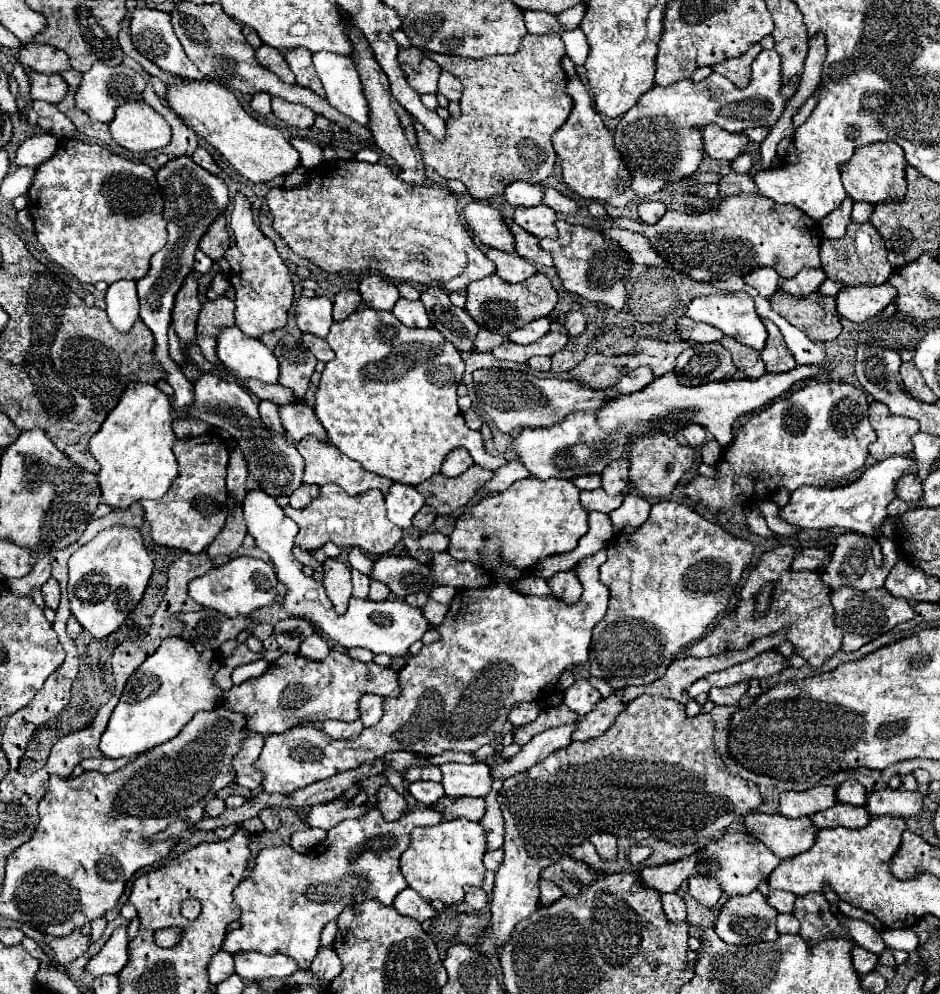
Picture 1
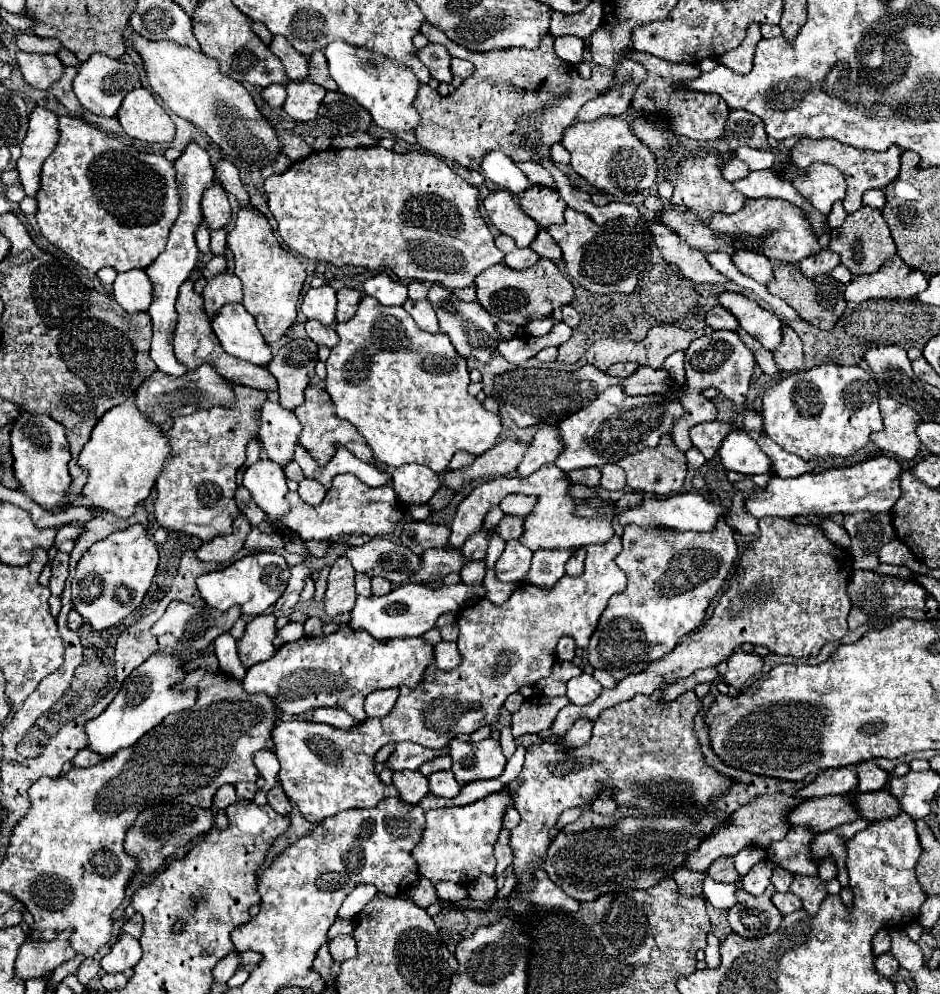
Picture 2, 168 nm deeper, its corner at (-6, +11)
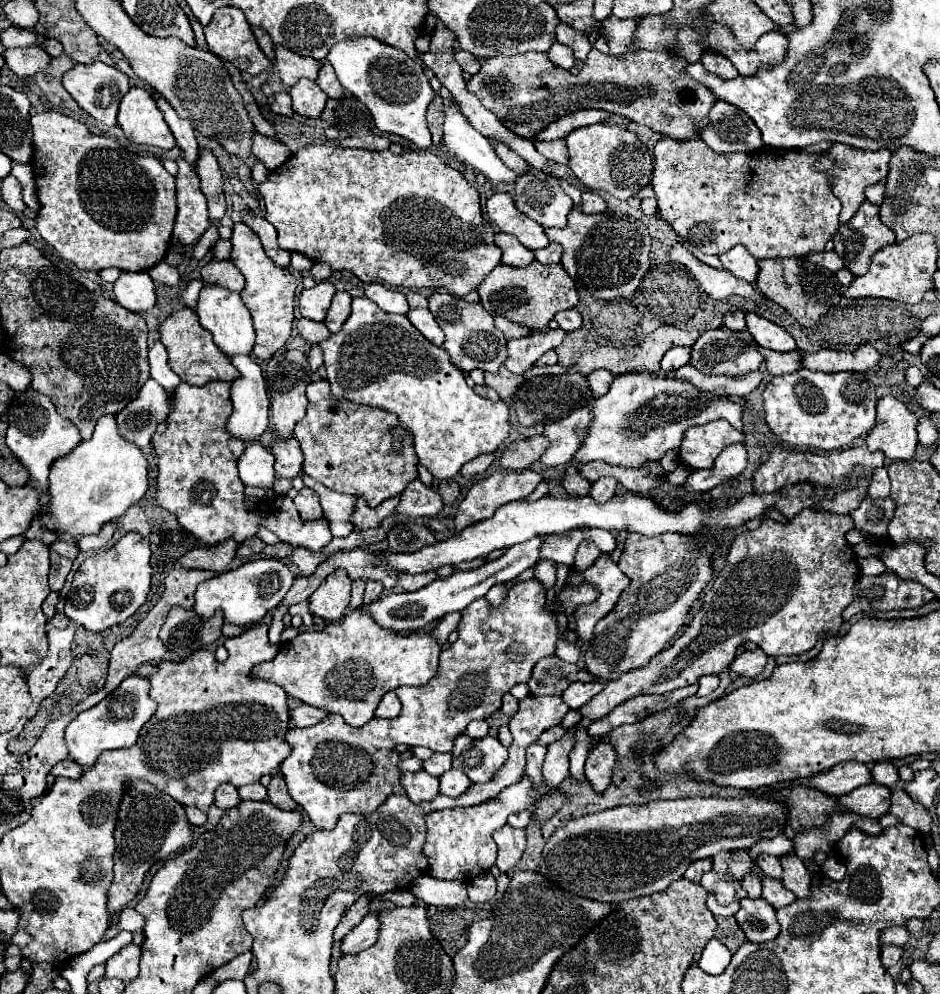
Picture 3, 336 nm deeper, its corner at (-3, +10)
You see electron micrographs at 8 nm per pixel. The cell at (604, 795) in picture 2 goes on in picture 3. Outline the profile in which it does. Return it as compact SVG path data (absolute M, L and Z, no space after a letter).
M596 743L586 761L586 779L590 781L596 793L604 793L612 779L612 765L616 763L616 753L608 743Z

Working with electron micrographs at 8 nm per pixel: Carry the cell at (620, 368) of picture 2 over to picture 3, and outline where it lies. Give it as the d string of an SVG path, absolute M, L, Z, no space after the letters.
M600 369L600 371L596 371L596 373L590 373L590 375L588 375L588 381L590 381L592 395L594 395L594 397L602 397L604 393L608 393L608 387L610 387L610 383L612 383L614 377L616 377L616 375L614 375L612 371L608 371L608 369Z

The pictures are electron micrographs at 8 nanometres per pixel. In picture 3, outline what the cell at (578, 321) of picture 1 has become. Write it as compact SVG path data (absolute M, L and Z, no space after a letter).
M576 309L560 311L554 319L558 321L560 329L564 329L564 331L574 331L574 329L578 329L582 325L582 317L580 317L580 313Z

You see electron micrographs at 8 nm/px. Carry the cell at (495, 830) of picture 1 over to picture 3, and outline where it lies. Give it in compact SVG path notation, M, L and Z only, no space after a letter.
M520 811L520 813L514 813L514 815L508 817L508 825L518 827L518 829L524 829L528 823L530 823L530 813L528 811Z

